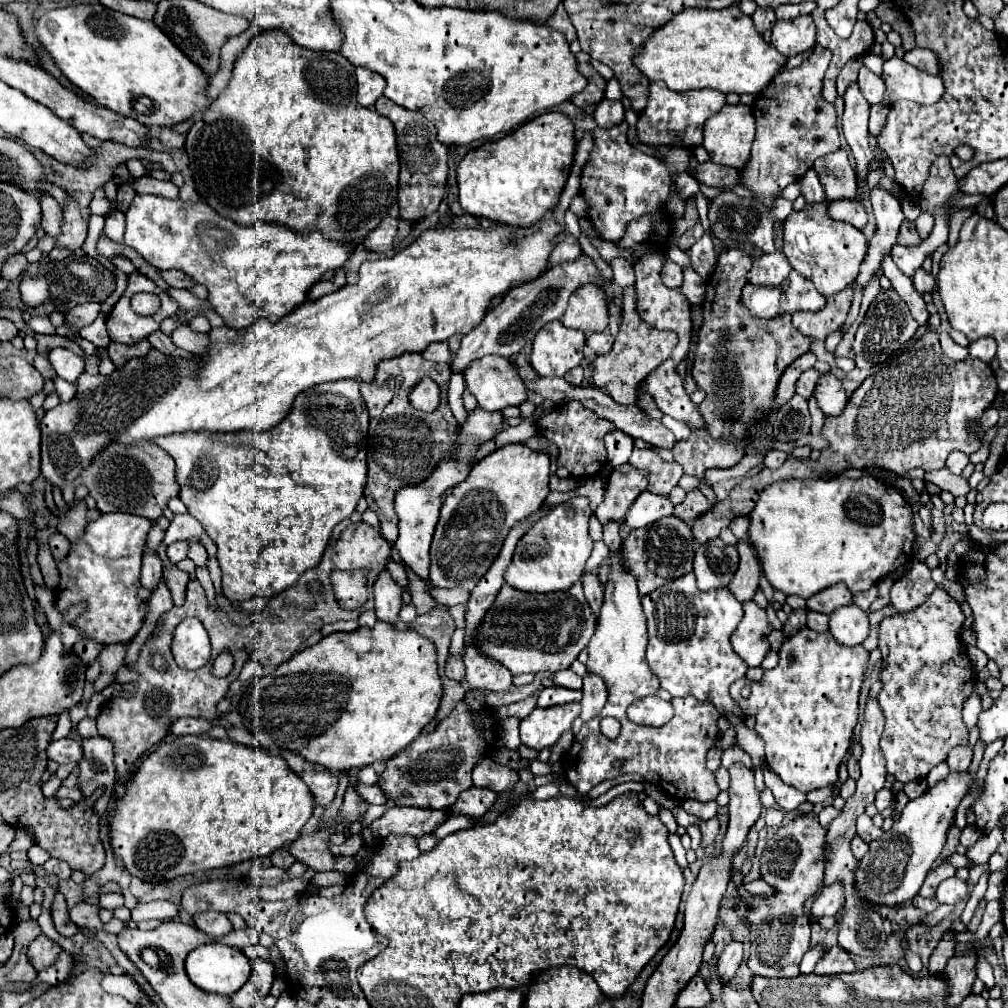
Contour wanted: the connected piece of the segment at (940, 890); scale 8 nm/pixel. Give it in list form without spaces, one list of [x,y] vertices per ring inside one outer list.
[[[951,877],[945,879],[939,887],[937,887],[937,895],[939,903],[959,903],[963,899],[967,899],[967,881],[959,879],[959,877]]]

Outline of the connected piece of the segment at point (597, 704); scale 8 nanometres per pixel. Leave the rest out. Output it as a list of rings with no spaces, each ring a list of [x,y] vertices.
[[[585,675],[583,677],[583,699],[581,699],[581,721],[587,723],[593,719],[607,699],[607,687],[599,675]]]

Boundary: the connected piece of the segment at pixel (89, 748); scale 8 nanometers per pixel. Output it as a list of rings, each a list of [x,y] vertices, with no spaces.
[[[105,737],[83,739],[83,759],[79,761],[79,791],[91,797],[99,787],[111,787],[115,781],[113,745]]]

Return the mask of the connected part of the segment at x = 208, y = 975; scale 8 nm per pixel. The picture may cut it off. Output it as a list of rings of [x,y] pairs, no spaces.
[[[205,943],[197,947],[193,953],[187,955],[185,967],[195,987],[199,987],[205,993],[215,993],[215,995],[225,995],[225,997],[231,997],[237,989],[241,989],[245,981],[249,981],[249,975],[251,975],[251,963],[247,955],[239,951],[237,947],[229,947],[223,943]]]

